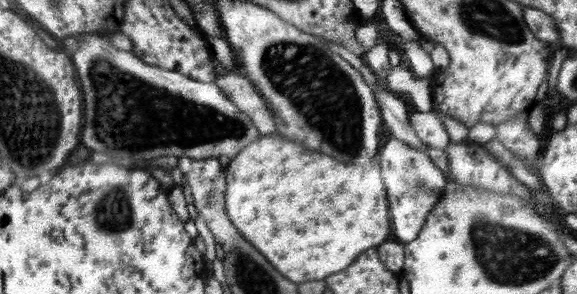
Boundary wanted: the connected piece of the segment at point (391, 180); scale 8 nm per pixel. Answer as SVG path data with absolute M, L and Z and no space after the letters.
M392 136L379 148L377 157L380 160L383 183L390 202L391 231L401 244L409 243L418 236L432 208L446 193L447 182L444 173L425 152L412 148Z

